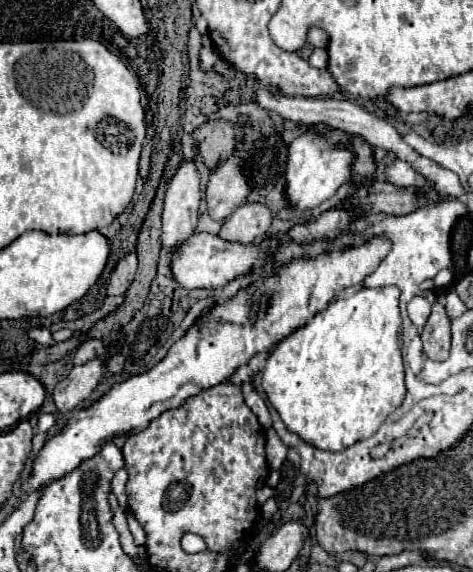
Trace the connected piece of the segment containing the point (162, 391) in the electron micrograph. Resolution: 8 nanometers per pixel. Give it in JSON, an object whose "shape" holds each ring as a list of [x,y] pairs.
{"shape":[[[378,236],[360,248],[322,254],[316,260],[292,260],[278,274],[260,278],[256,284],[238,292],[236,300],[240,306],[230,306],[230,300],[214,306],[169,349],[160,364],[144,374],[116,384],[90,408],[72,414],[68,426],[58,436],[50,438],[38,452],[32,476],[22,484],[22,488],[30,492],[34,486],[38,486],[38,482],[46,482],[46,478],[62,478],[80,462],[98,454],[98,450],[116,436],[136,434],[168,408],[178,408],[186,398],[198,394],[200,390],[226,382],[230,374],[238,366],[246,364],[254,354],[270,352],[278,340],[304,326],[316,312],[328,308],[328,302],[336,296],[336,292],[350,286],[360,286],[388,252],[388,238]]]}

